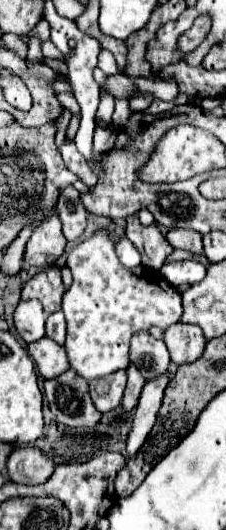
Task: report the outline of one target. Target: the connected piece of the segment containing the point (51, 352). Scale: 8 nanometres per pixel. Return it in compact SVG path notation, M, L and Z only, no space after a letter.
M41 338L39 342L29 344L29 354L37 364L39 374L45 380L51 380L59 374L63 374L65 370L69 370L69 362L67 362L67 354L65 348L55 344L51 338Z

